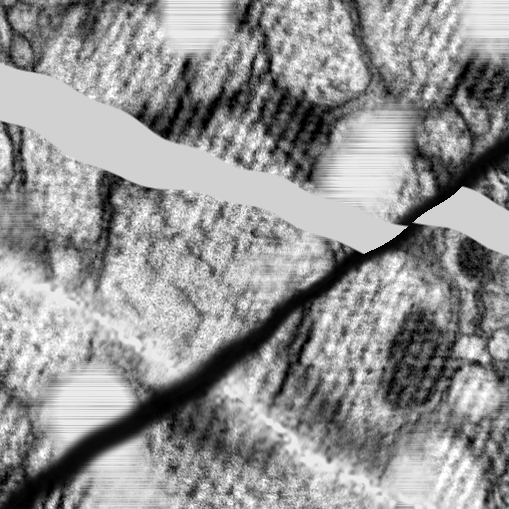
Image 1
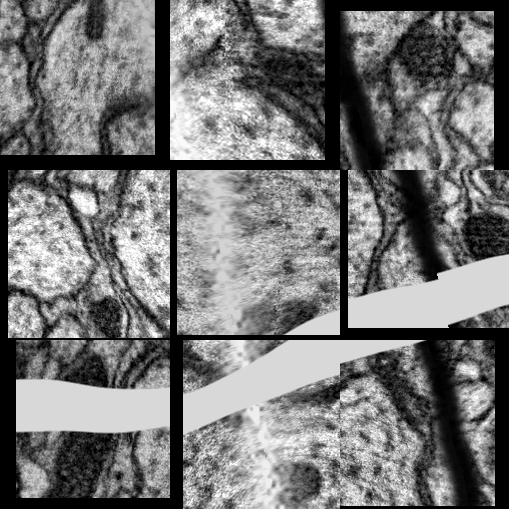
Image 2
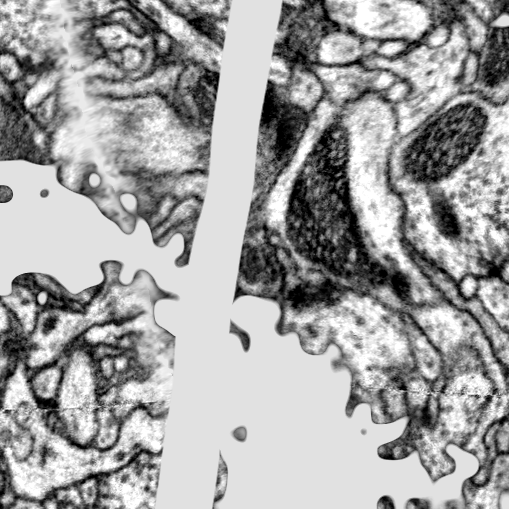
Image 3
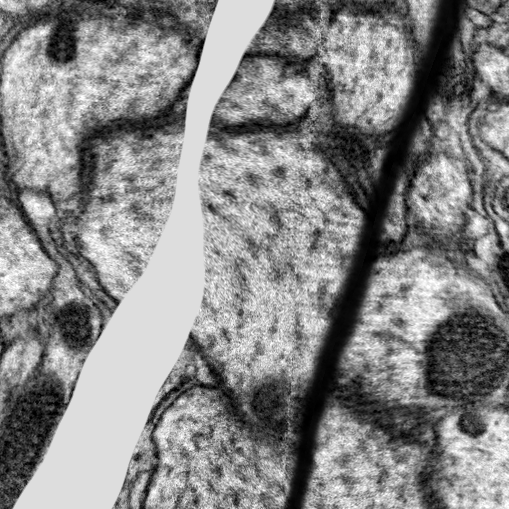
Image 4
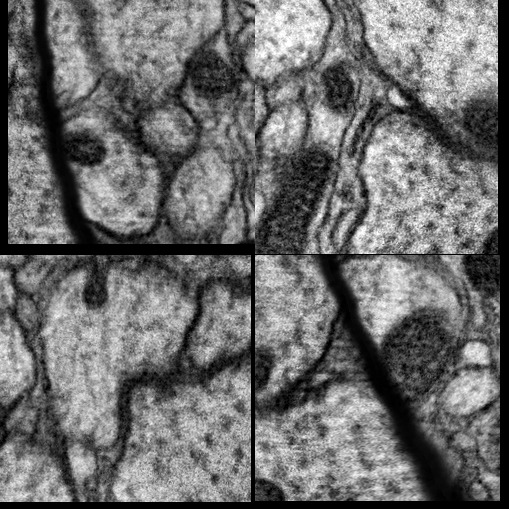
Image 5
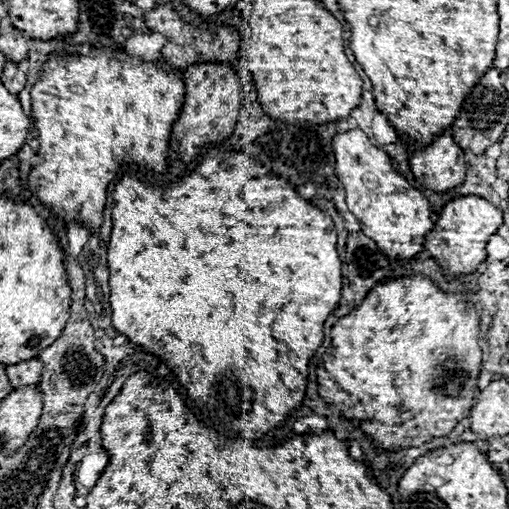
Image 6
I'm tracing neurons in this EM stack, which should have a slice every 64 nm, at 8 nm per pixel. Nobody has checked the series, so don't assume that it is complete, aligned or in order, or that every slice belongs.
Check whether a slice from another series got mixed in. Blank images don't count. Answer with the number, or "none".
3

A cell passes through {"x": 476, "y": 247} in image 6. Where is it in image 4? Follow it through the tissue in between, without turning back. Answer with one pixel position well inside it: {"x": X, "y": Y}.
{"x": 438, "y": 192}

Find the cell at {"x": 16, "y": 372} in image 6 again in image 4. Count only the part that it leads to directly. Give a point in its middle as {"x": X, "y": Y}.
{"x": 13, "y": 327}

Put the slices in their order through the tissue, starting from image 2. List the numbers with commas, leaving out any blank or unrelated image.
2, 4, 5, 1, 6

